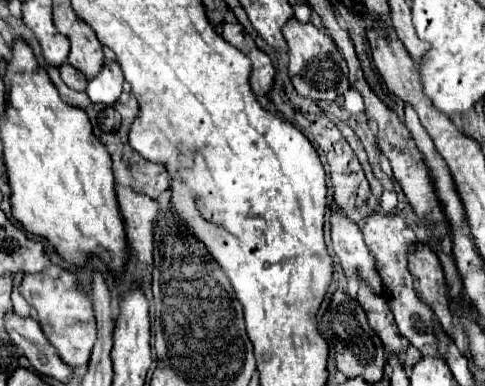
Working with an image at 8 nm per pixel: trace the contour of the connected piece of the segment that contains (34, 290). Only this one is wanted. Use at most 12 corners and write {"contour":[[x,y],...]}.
{"contour":[[58,266],[18,286],[64,364],[96,342],[90,296]]}

